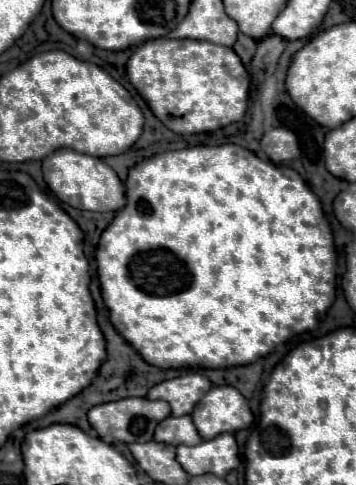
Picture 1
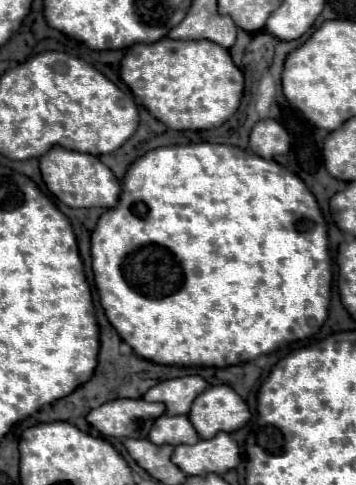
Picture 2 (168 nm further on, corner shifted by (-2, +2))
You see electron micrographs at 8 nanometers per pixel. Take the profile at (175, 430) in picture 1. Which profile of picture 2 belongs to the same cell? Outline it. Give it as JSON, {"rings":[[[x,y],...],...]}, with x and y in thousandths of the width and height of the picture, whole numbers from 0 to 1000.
{"rings":[[[458,854],[435,866],[435,874],[419,891],[419,907],[441,920],[452,920],[452,915],[503,920],[503,915],[548,915],[548,911],[559,911],[559,899],[525,858]]]}

